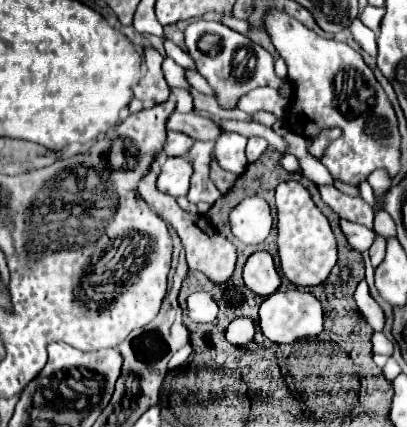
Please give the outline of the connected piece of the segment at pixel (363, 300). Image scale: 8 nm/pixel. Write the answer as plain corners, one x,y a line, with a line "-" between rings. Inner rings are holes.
362,280
362,282
358,284
358,288
356,288
356,292
354,292
354,298
356,298
358,310
360,310
360,314
364,316
364,320
374,328
374,332
382,332
384,322
386,322
386,316
384,316
384,310
380,308
380,304
370,296
366,280

